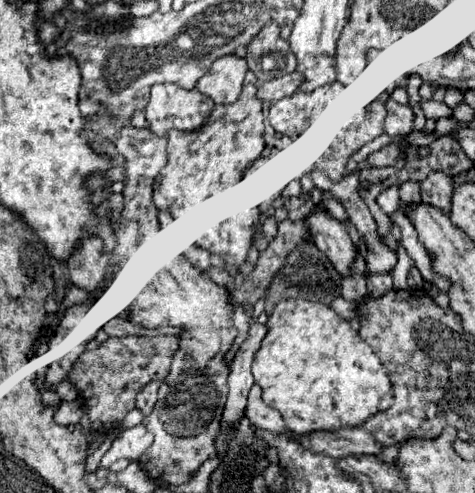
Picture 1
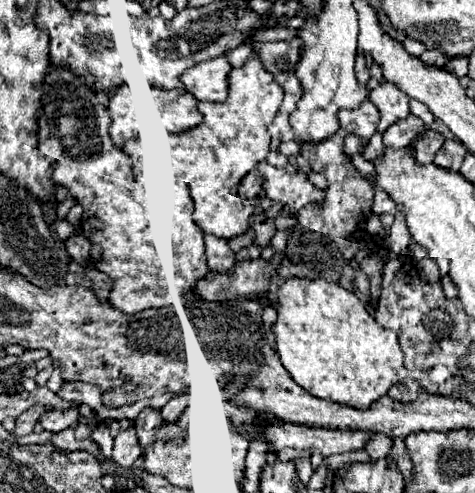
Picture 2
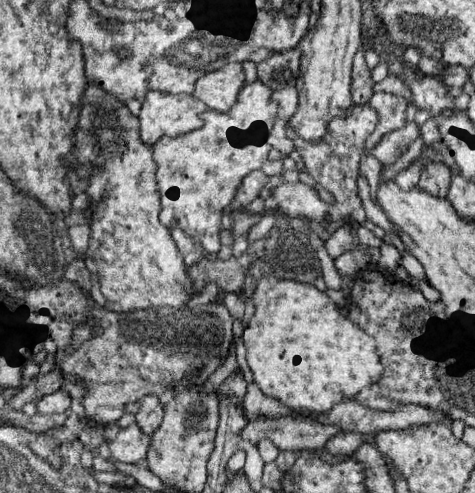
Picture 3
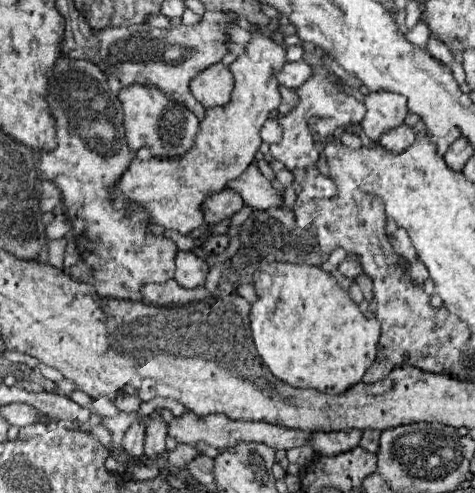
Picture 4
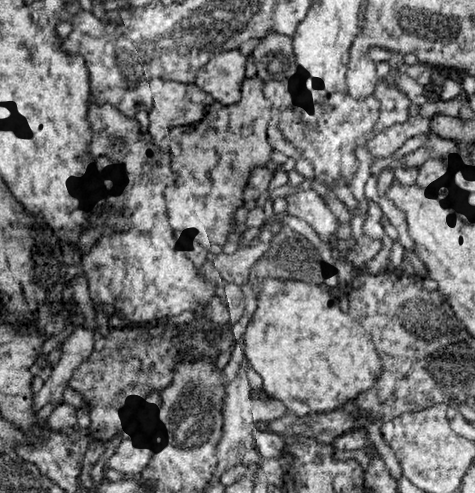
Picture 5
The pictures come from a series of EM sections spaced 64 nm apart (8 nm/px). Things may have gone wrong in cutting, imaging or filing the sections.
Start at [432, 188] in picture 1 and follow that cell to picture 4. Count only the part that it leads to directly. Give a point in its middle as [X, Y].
[457, 156]

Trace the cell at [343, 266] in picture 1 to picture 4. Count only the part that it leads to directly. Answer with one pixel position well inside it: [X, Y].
[257, 193]

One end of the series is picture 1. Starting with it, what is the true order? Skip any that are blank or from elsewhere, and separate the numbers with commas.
1, 5, 3, 2, 4

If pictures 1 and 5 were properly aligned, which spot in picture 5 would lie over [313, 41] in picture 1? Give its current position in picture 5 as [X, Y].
[317, 44]

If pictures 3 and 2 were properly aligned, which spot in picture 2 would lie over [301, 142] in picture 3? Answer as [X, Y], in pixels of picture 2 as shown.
[303, 136]

